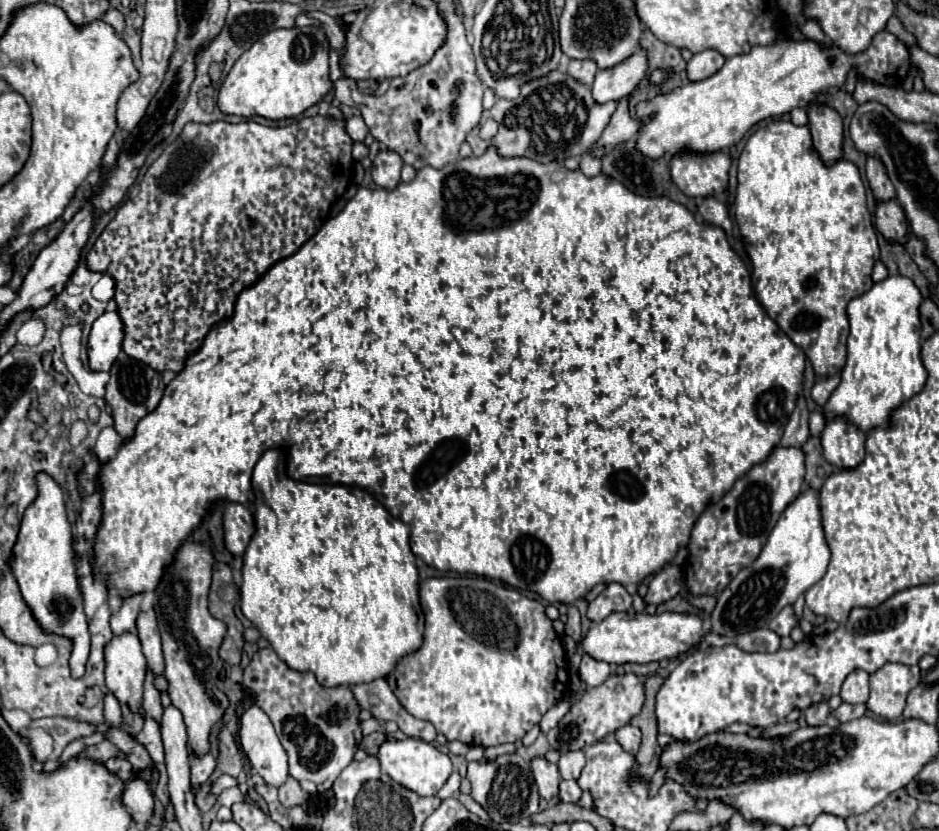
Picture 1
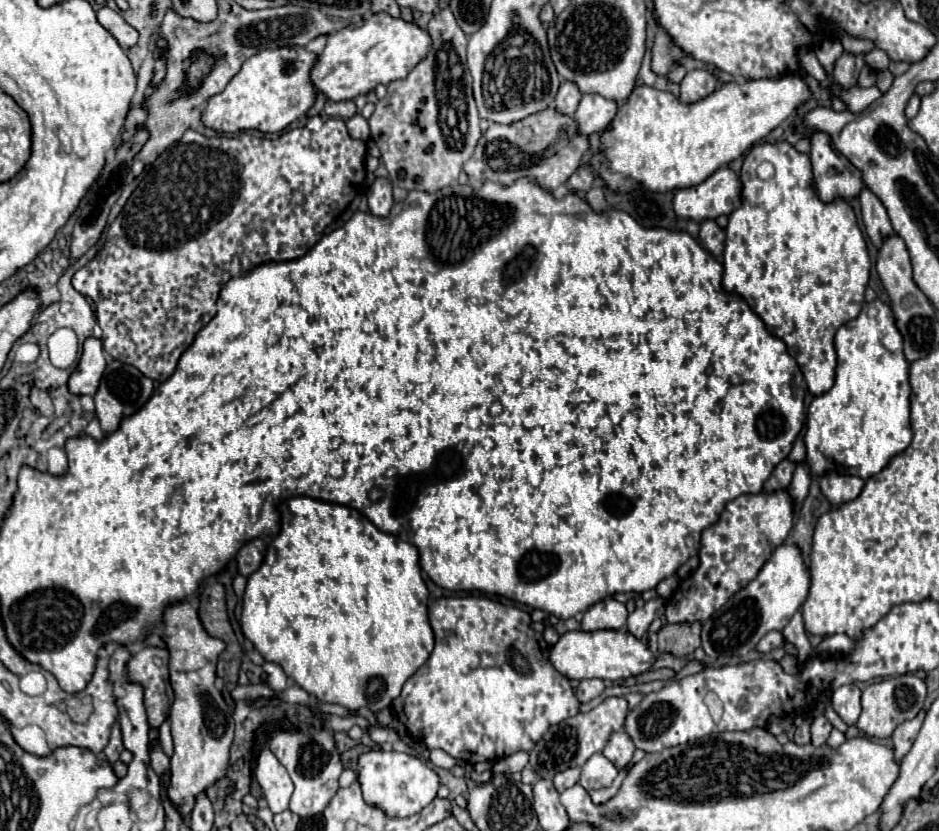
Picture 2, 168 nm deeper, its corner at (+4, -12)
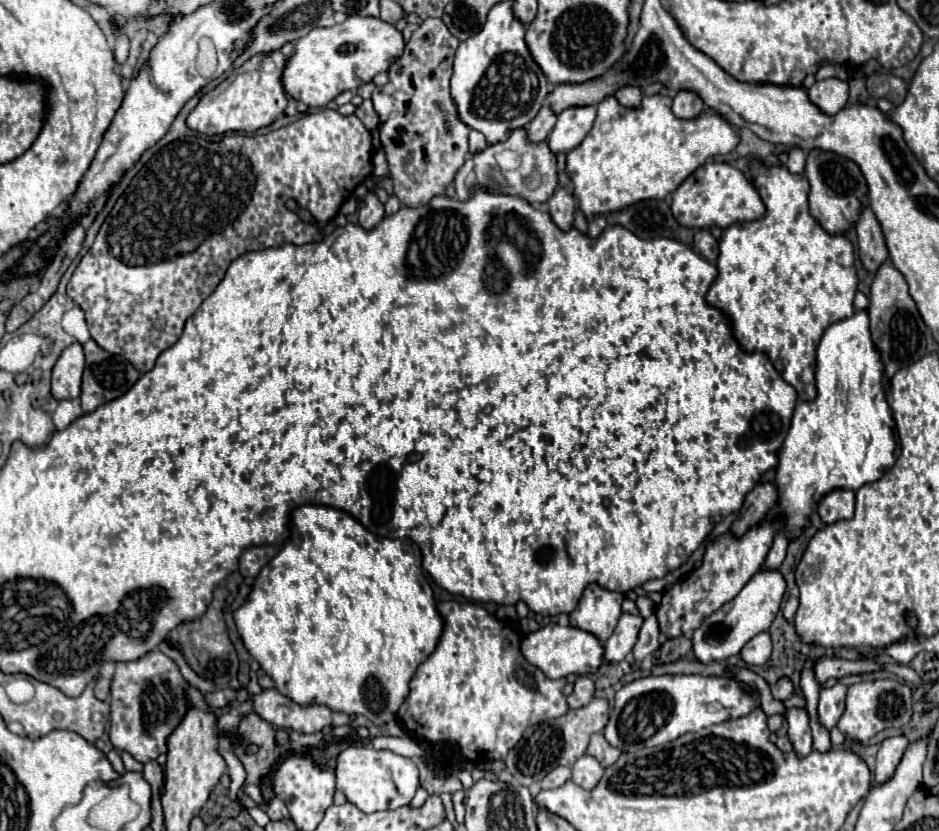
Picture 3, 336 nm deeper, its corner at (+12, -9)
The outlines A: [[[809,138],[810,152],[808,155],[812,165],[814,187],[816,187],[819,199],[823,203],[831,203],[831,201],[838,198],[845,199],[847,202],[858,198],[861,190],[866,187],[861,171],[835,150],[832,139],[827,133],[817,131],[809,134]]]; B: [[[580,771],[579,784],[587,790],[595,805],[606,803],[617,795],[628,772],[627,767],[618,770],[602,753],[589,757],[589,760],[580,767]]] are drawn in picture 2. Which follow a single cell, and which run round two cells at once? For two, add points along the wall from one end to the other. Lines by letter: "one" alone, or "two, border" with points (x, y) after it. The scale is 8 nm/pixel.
A: one
B: two, border (619, 770), (612, 783), (608, 786), (587, 791)

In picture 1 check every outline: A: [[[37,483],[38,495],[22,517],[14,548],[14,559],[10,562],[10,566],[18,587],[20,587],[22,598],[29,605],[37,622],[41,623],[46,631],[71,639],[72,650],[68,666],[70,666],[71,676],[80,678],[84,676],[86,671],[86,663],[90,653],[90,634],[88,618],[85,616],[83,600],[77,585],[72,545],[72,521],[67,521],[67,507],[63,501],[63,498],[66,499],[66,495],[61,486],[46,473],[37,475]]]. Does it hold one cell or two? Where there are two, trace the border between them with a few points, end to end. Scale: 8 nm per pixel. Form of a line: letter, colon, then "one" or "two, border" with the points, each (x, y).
A: one

